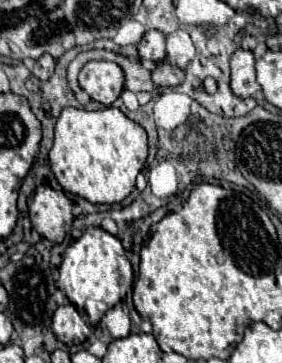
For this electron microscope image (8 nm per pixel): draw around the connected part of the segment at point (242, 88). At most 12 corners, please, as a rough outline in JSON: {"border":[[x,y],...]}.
{"border":[[251,50],[231,56],[231,90],[253,96],[261,86],[255,78]]}

